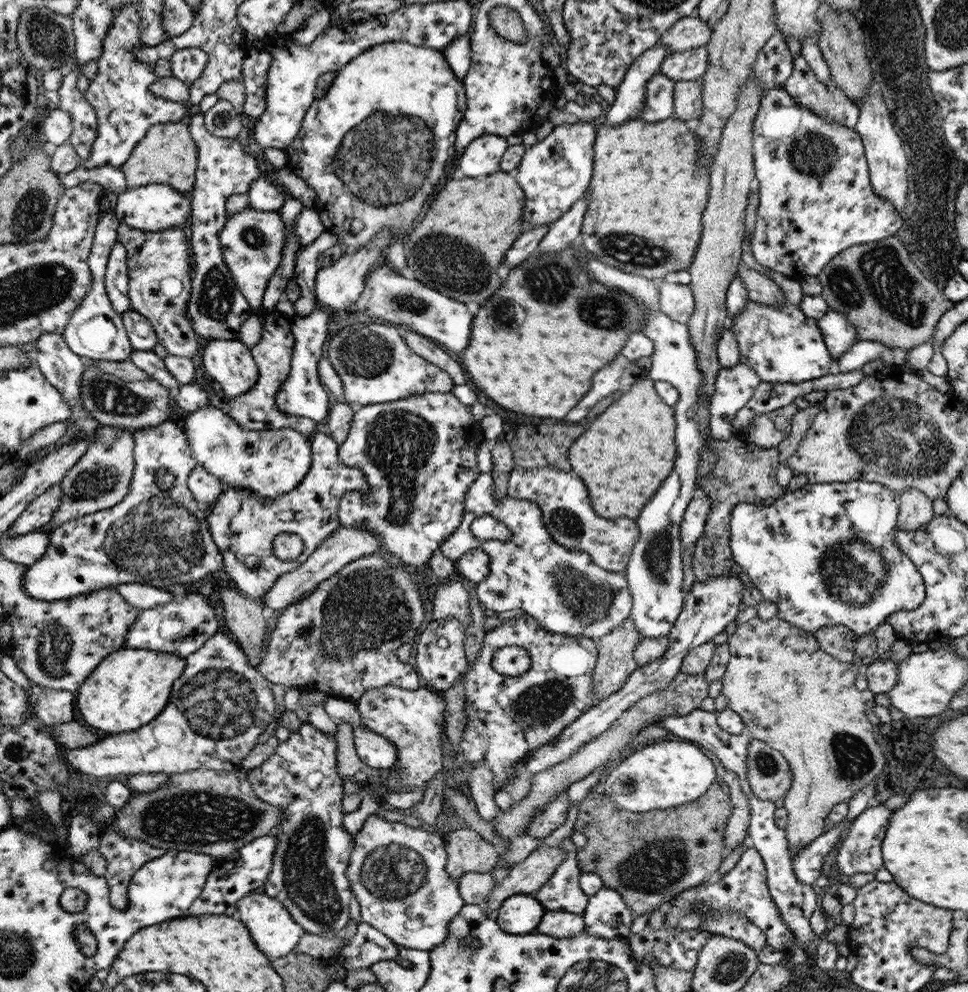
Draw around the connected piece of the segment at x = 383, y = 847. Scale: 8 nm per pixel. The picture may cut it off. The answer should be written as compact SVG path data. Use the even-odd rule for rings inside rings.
M375 813L365 820L355 840L348 876L355 890L355 898L360 903L361 921L370 924L401 947L430 952L432 948L440 946L448 938L450 924L465 903L456 882L445 872L446 842L438 832L388 821Z

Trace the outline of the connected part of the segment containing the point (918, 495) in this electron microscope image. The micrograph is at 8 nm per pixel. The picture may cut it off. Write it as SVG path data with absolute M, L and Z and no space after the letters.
M916 488L904 490L903 494L896 495L896 500L899 507L897 530L920 530L932 520L932 516L935 516L933 502Z

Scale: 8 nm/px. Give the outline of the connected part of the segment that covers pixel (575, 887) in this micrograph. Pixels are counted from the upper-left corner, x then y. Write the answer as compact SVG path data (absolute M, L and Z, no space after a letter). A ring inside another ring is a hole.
M571 836L562 840L561 850L565 853L565 860L533 896L544 910L571 913L583 918L589 896L579 886L582 873L577 860L578 849Z

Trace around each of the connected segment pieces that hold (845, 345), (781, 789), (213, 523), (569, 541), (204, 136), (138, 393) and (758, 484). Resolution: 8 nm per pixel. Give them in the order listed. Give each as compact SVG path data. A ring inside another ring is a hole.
M829 310L817 320L817 325L824 335L824 343L826 343L833 360L842 357L842 354L848 351L856 341L860 341L854 324L848 322L846 314Z
M751 739L747 763L748 784L758 799L775 802L790 790L792 769L779 750L761 740Z
M317 433L312 436L312 452L314 452L314 462L312 468L307 472L307 476L303 482L296 486L294 490L284 494L278 499L263 502L252 497L248 490L240 490L240 488L232 488L232 486L223 486L221 498L211 505L207 514L208 528L211 529L211 535L214 537L215 543L218 545L220 554L224 556L224 572L232 578L238 587L239 592L244 596L252 599L262 599L274 587L279 578L302 565L306 559L314 551L320 543L327 538L328 535L340 526L339 520L339 503L343 499L343 495L348 492L361 492L362 495L368 495L370 485L368 479L364 475L362 469L345 465L339 458L339 444L326 434ZM284 533L297 534L304 540L304 551L294 560L286 561L280 559L274 554L274 542L279 535ZM246 556L254 556L258 561L254 567L246 566L244 558Z
M554 466L532 470L514 467L507 484L507 497L534 502L542 512L544 525L556 543L584 551L598 566L612 572L624 572L639 537L636 521L626 517L605 519L595 514L588 490L576 474L568 474Z
M202 112L189 117L188 128L192 138L198 145L199 163L198 172L195 174L195 186L192 188L192 252L196 270L193 272L192 288L186 314L194 328L194 334L201 342L210 340L239 340L242 323L256 310L252 309L248 300L244 298L236 282L232 278L224 262L220 250L219 236L222 226L228 218L225 207L228 196L232 194L247 194L254 178L262 176L262 170L258 168L255 159L244 148L238 139L218 138L210 134L204 126Z
M84 359L84 361L87 370L83 376L83 392L81 393L81 400L83 400L85 410L88 410L88 413L99 422L99 425L120 427L134 433L136 431L146 431L158 427L174 418L174 407L176 407L176 402L170 396L170 390L163 388L158 382L151 379L124 381L122 378L116 377L111 373L101 372L95 366L95 361L90 359Z
M747 438L730 439L729 441L710 440L710 447L716 453L716 462L706 476L706 482L702 482L704 496L713 499L712 509L708 512L708 520L704 534L696 541L693 552L692 566L697 582L706 582L710 578L722 576L722 574L734 574L742 580L744 592L741 598L742 604L756 606L762 600L760 590L752 584L750 576L734 560L731 551L731 514L738 504L760 504L768 498L778 499L786 494L788 488L776 483L776 471L780 464L779 450L777 448L760 449L748 441Z

